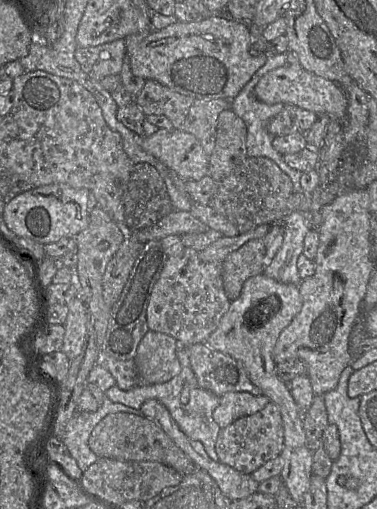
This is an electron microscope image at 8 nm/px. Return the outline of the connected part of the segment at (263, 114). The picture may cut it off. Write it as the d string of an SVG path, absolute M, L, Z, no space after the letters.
M286 53L278 54L275 56L268 56L266 63L257 70L257 72L253 75L251 80L245 85L245 87L240 91L240 93L231 101L231 110L236 113L246 124L247 127L247 156L248 157L266 157L274 161L279 168L285 172L290 179L292 180L294 191L302 190L301 189L301 175L303 172L296 170L290 167L284 160L282 154L280 154L277 150L274 149L272 141L275 136L272 136L268 130L267 125L269 121L278 115L284 108L283 103L277 103L274 105L268 105L259 101L254 93L254 89L259 82L259 80L269 71L277 69L286 65L287 56Z

